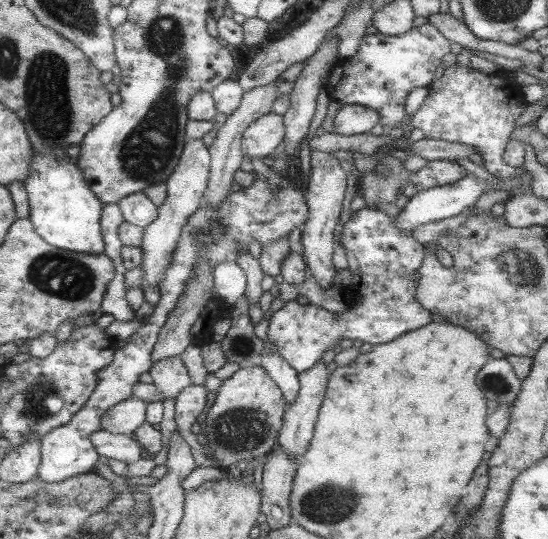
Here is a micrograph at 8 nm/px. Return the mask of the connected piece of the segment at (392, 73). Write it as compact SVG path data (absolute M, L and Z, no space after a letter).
M426 23L400 36L382 33L362 38L358 52L353 57L341 58L325 81L324 88L332 101L343 105L364 105L381 114L379 124L386 131L399 128L406 118L406 98L414 88L428 88L434 80L434 70L440 58L448 54L448 39L434 25Z

